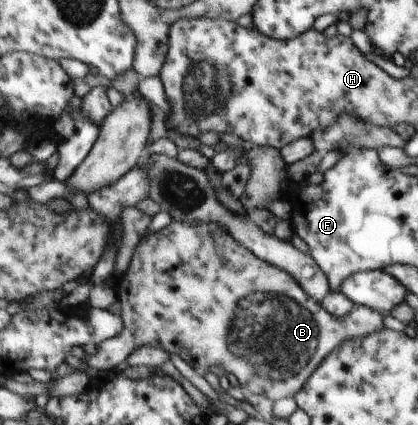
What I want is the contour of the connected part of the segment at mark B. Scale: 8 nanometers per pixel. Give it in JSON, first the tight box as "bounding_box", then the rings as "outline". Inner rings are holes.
{"bounding_box":[81,222,383,401],"outline":[[[178,222],[171,223],[161,231],[151,234],[147,239],[138,245],[133,261],[124,276],[118,277],[119,281],[128,281],[127,288],[120,295],[119,301],[122,302],[122,318],[124,319],[124,330],[121,335],[108,339],[97,346],[94,354],[85,354],[81,359],[86,367],[93,372],[113,370],[119,363],[125,363],[129,355],[137,349],[137,346],[146,345],[165,349],[169,353],[178,354],[193,369],[202,370],[208,367],[223,367],[229,373],[229,377],[235,375],[239,381],[240,387],[246,393],[255,393],[266,397],[269,401],[281,400],[284,398],[293,398],[294,395],[303,387],[306,379],[311,372],[319,365],[319,362],[343,341],[351,338],[360,338],[368,333],[380,330],[383,326],[381,323],[381,314],[367,306],[357,306],[348,313],[347,316],[335,317],[327,310],[323,309],[320,302],[316,302],[309,297],[291,275],[282,269],[277,269],[269,262],[263,261],[252,252],[247,251],[243,245],[233,239],[233,236],[216,223],[207,222]]]}

